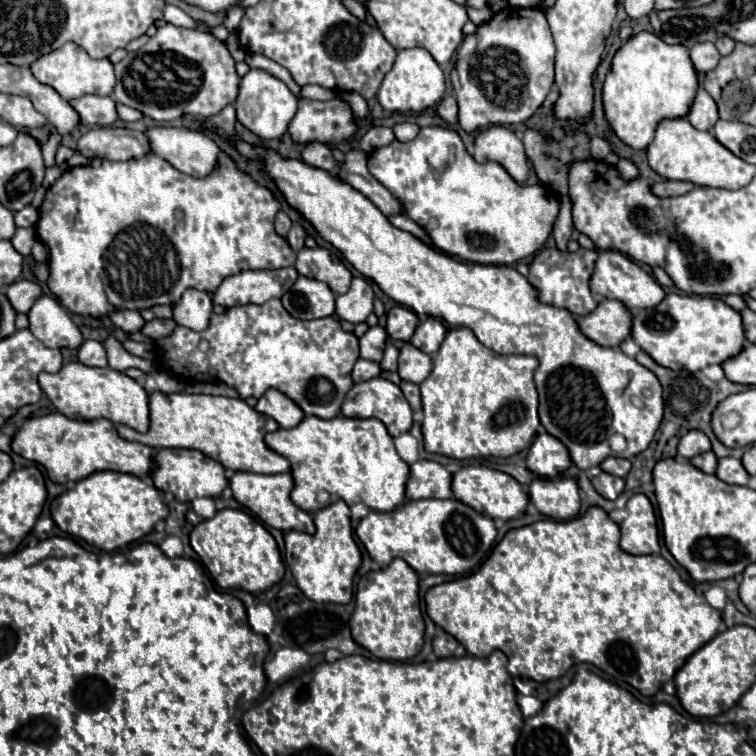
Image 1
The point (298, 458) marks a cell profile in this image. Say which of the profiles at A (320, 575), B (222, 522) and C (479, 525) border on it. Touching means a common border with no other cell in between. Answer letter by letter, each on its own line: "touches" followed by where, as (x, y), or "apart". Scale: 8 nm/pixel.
A: touches (341, 499)
B: apart
C: touches (388, 511)

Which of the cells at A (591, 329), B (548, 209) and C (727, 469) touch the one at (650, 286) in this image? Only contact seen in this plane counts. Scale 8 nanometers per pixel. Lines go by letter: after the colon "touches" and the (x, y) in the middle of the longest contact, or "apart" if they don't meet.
A: touches (618, 301)
B: apart
C: apart

